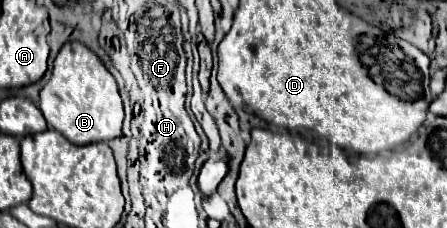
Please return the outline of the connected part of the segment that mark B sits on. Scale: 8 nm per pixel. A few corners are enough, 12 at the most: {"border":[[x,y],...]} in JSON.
{"border":[[68,41],[40,111],[78,145],[122,135],[118,85],[98,55]]}

